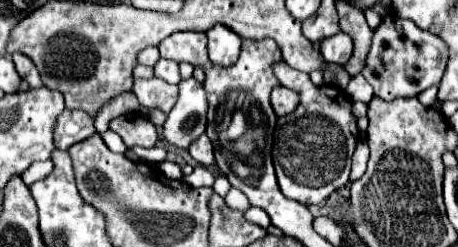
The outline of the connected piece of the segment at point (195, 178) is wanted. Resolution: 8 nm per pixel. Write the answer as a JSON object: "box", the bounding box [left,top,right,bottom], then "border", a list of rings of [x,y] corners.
{"box":[183,165,215,187],"border":[[[197,165],[191,175],[183,177],[183,181],[189,183],[191,187],[211,187],[213,185],[213,179],[215,179],[213,173],[207,167],[203,167],[203,165]]]}

